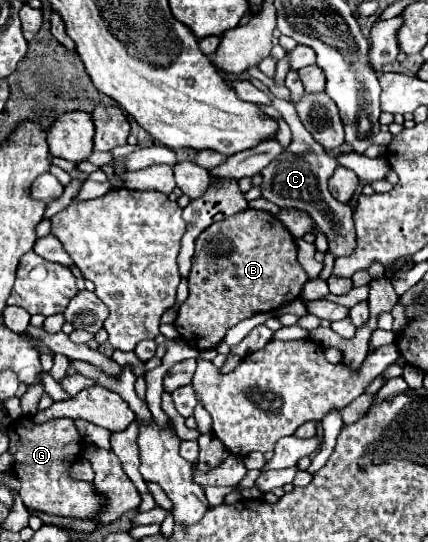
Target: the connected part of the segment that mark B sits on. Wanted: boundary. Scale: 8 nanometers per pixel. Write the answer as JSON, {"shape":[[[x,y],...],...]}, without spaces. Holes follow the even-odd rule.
{"shape":[[[246,209],[216,225],[210,225],[196,239],[196,253],[188,275],[190,295],[180,305],[176,329],[184,343],[202,351],[214,349],[226,329],[256,313],[268,313],[282,303],[300,297],[306,271],[296,261],[296,243],[278,217],[268,211]],[[210,265],[216,265],[212,271]]]}

